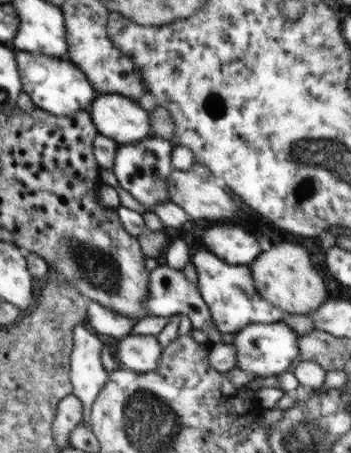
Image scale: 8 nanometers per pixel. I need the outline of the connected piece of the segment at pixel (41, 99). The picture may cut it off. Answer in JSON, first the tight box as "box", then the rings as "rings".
{"box":[16,51,98,117],"rings":[[[16,51],[16,62],[22,81],[22,91],[30,95],[33,103],[42,110],[48,111],[57,117],[72,117],[73,114],[81,113],[83,110],[89,112],[92,101],[98,96],[92,83],[86,75],[70,60],[51,58],[45,54]]]}

